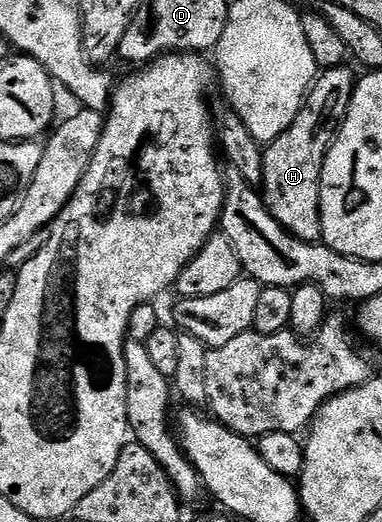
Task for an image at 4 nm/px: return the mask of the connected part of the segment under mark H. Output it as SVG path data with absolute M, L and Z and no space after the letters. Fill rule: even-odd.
M344 64L324 70L316 77L312 87L297 112L297 120L277 136L277 140L266 143L263 159L265 176L261 197L267 211L284 226L289 233L306 242L319 242L323 237L321 228L321 172L331 151L335 138L349 112L351 97L355 91L357 74Z

